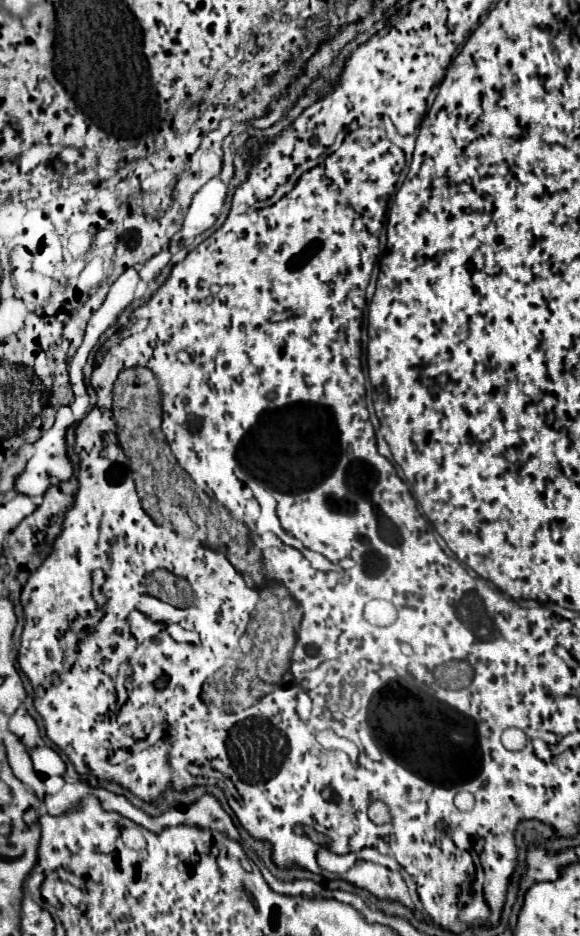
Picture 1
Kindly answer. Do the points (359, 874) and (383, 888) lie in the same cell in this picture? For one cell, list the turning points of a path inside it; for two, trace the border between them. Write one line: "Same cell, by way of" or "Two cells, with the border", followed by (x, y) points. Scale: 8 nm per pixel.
Same cell, by way of (371, 883)

